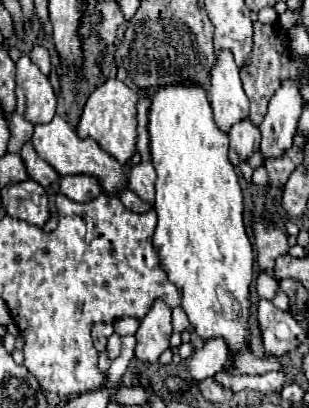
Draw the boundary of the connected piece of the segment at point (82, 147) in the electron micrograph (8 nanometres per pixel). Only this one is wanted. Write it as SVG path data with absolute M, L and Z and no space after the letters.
M58 115L46 125L36 125L34 135L32 135L32 145L38 151L38 155L46 159L62 177L64 175L90 175L98 181L104 195L118 195L126 187L122 165L104 149L100 149L96 141L78 137L76 131Z

